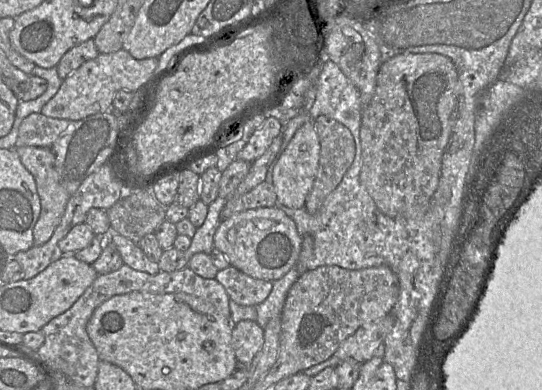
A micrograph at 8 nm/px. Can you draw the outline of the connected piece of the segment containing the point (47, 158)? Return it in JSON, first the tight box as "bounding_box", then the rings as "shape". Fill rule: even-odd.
{"bounding_box":[16,146,69,245],"shape":[[[35,146],[16,147],[23,165],[34,176],[41,200],[41,214],[33,230],[34,245],[43,245],[60,224],[69,192],[60,183],[55,168],[55,154],[49,148]]]}

